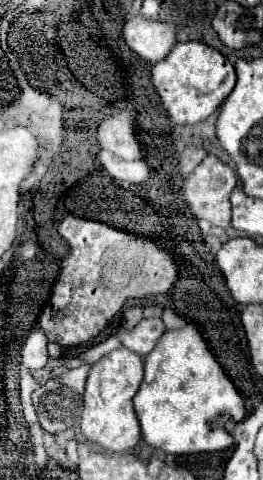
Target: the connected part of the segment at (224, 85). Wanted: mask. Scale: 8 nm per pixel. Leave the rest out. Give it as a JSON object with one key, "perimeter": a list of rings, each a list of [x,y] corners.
{"perimeter":[[[193,40],[175,44],[169,56],[151,68],[151,84],[159,96],[161,106],[167,112],[167,118],[179,126],[191,126],[211,116],[231,94],[235,86],[235,68],[221,52]]]}

